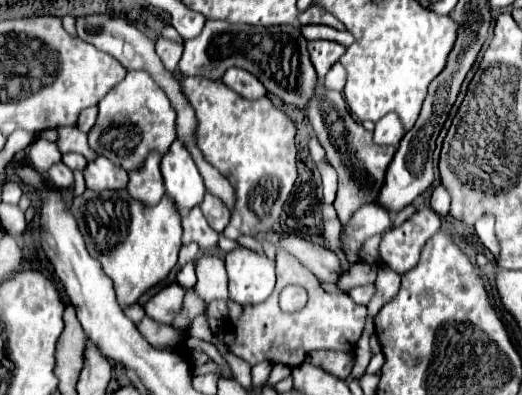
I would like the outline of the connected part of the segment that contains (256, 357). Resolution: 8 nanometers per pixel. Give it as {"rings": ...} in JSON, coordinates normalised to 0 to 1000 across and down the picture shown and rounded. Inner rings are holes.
{"rings":[[[548,635],[529,641],[529,696],[533,716],[525,742],[498,772],[467,777],[467,792],[456,818],[441,818],[441,833],[452,843],[452,868],[441,873],[441,894],[464,904],[479,924],[517,914],[567,929],[582,914],[582,899],[602,884],[640,884],[678,894],[682,863],[693,848],[701,813],[701,777],[690,777],[665,744],[636,744],[613,732],[609,706],[579,676]],[[548,722],[582,722],[590,732],[590,767],[567,792],[540,792],[533,777],[533,742]]]}

